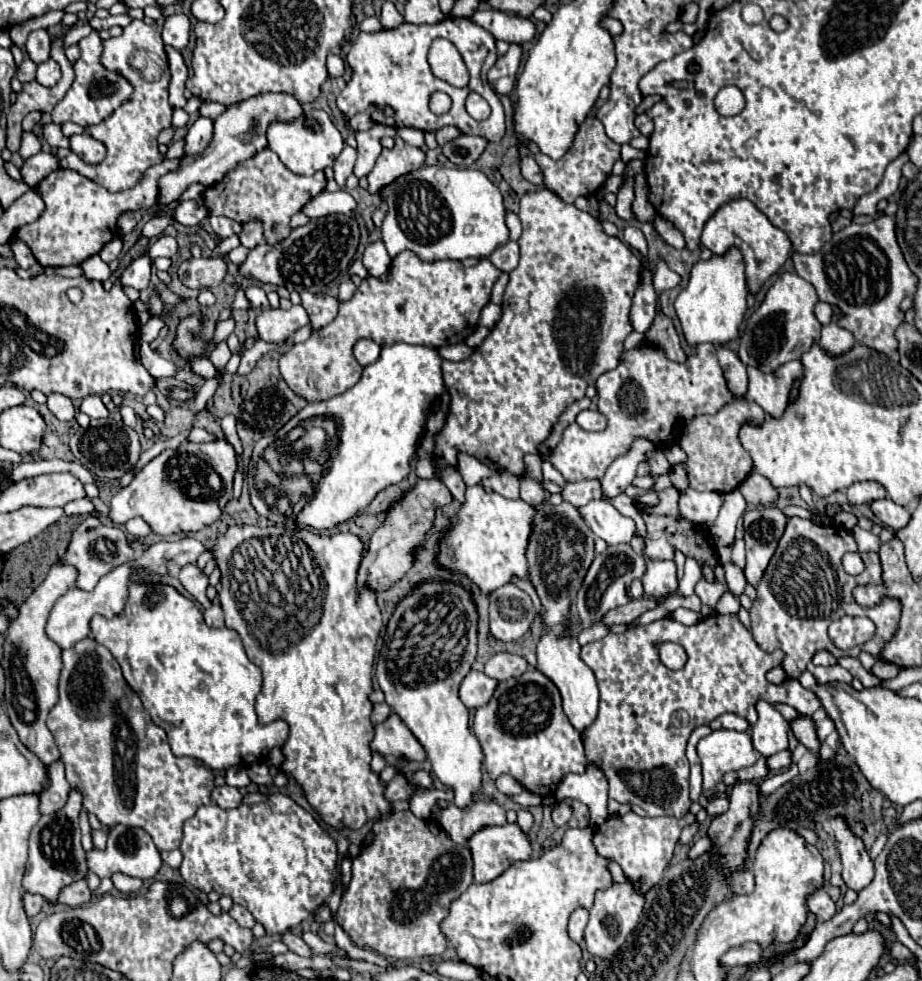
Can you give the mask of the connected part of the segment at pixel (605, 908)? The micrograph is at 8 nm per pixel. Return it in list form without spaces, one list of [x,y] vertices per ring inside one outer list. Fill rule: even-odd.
[[[614,883],[610,889],[598,891],[596,901],[590,909],[590,921],[584,931],[588,953],[594,957],[600,957],[600,959],[612,959],[618,953],[618,949],[624,945],[626,937],[638,925],[642,909],[644,909],[644,895],[638,895],[630,885]]]

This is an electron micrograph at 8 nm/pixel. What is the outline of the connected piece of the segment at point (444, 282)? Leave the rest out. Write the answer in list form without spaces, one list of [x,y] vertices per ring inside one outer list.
[[[404,251],[396,259],[392,259],[390,279],[386,283],[378,281],[376,277],[364,279],[358,291],[354,293],[354,297],[350,301],[340,303],[338,317],[332,323],[314,331],[308,341],[288,349],[280,357],[280,373],[288,383],[288,387],[298,397],[306,399],[308,403],[316,403],[316,401],[326,401],[334,395],[340,395],[346,389],[350,389],[354,383],[358,383],[358,379],[362,377],[362,365],[354,359],[352,347],[362,337],[368,337],[382,347],[388,347],[400,341],[410,345],[434,347],[434,349],[462,343],[468,335],[474,333],[480,319],[480,311],[490,301],[490,291],[498,277],[500,277],[500,269],[496,269],[488,259],[482,259],[474,267],[464,267],[460,261],[450,261],[450,259],[426,263],[426,261],[420,261],[414,253]]]

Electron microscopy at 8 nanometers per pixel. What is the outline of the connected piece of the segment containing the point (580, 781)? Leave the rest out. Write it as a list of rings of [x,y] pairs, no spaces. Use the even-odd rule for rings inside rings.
[[[588,763],[586,771],[582,775],[578,775],[578,773],[566,775],[562,779],[562,783],[558,785],[554,797],[556,799],[578,799],[578,801],[586,803],[590,809],[590,827],[592,829],[602,825],[608,817],[608,811],[606,811],[606,801],[608,801],[606,775],[594,763]]]

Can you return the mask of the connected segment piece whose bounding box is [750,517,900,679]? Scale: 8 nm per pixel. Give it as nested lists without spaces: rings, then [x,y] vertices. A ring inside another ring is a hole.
[[[790,517],[786,531],[778,543],[778,549],[770,559],[770,565],[766,567],[762,581],[756,587],[758,597],[750,609],[754,641],[768,653],[774,649],[782,649],[786,657],[780,665],[792,679],[800,677],[800,673],[806,669],[812,655],[820,649],[828,649],[834,657],[842,657],[842,655],[858,657],[860,651],[866,651],[878,659],[880,649],[884,647],[886,641],[890,641],[890,637],[898,627],[898,617],[900,617],[898,601],[884,599],[880,607],[862,609],[852,597],[852,589],[856,585],[882,581],[878,555],[864,553],[862,561],[866,569],[864,573],[852,577],[842,569],[842,555],[848,551],[858,551],[858,545],[852,533],[846,531],[844,527],[830,525],[828,529],[822,523],[810,519]],[[844,615],[866,615],[868,619],[872,619],[876,625],[874,637],[852,649],[838,649],[830,641],[826,629],[834,619],[840,619]]]

